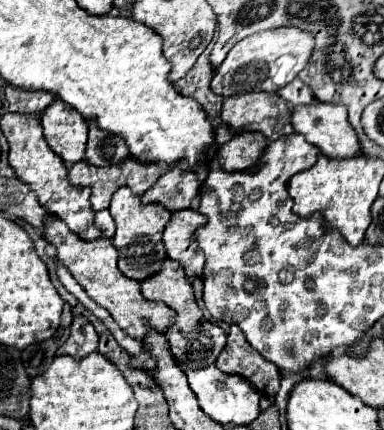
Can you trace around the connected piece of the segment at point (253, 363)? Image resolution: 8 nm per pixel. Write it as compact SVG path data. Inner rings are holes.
M230 324L230 334L224 350L220 352L216 366L226 374L238 374L250 380L254 388L262 394L274 396L280 386L280 370L270 364L266 358L258 356L250 344L246 344L246 338L242 336L240 328Z

